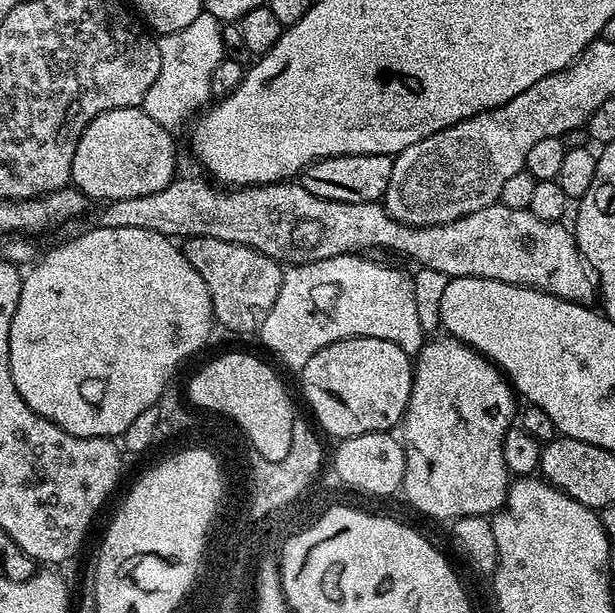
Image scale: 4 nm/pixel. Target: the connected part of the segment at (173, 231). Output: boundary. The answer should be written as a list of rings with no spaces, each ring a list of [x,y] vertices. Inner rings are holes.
[[[175,178],[164,190],[156,190],[156,194],[103,203],[97,227],[152,230],[171,238],[220,238],[220,242],[248,246],[283,266],[362,254],[365,248],[387,248],[390,252],[403,252],[408,259],[439,272],[442,278],[488,278],[535,288],[587,306],[595,303],[599,291],[598,281],[580,254],[573,231],[565,223],[536,218],[529,208],[512,210],[512,206],[499,202],[452,222],[409,228],[396,222],[381,203],[325,200],[309,192],[301,182],[235,188],[206,180]]]

